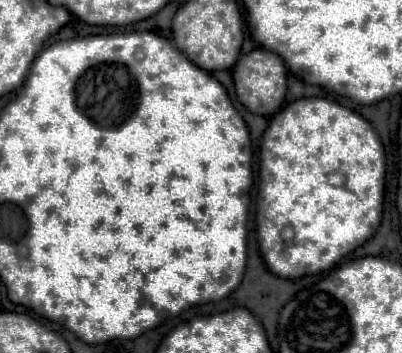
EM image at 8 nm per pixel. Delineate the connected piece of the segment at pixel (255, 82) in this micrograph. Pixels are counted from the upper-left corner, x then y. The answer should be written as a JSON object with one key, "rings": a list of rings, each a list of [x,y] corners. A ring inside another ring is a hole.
{"rings":[[[256,48],[238,60],[238,64],[232,70],[232,76],[234,76],[238,100],[250,112],[270,116],[270,114],[276,114],[280,110],[280,106],[284,102],[284,94],[286,94],[288,70],[284,66],[284,60],[278,54],[272,54],[270,50],[264,50],[264,48]]]}

